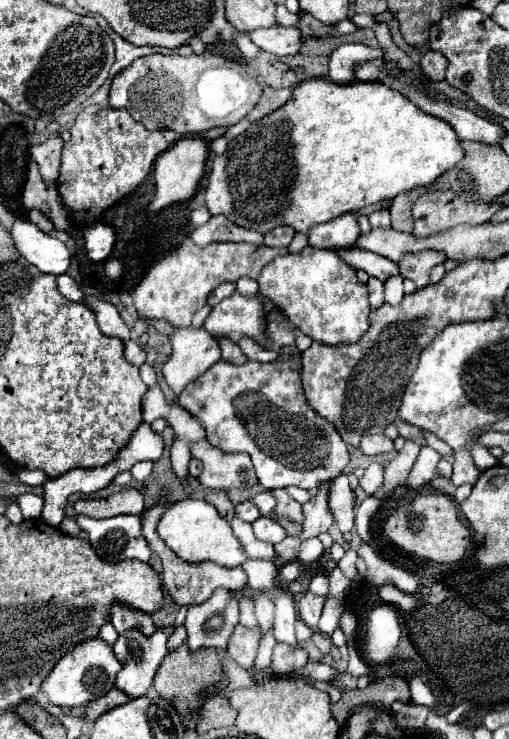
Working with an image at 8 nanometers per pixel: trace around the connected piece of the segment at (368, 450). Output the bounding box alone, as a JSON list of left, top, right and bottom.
[360,434,394,456]

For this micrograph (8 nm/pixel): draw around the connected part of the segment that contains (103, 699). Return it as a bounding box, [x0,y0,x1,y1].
[86,688,128,722]

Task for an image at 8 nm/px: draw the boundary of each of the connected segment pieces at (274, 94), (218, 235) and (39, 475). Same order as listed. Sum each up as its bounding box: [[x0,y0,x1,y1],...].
[[246,88,292,122],[190,216,264,246],[18,470,46,486]]

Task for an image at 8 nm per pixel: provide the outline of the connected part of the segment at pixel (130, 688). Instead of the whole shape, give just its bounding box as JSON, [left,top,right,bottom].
[114,628,172,698]

